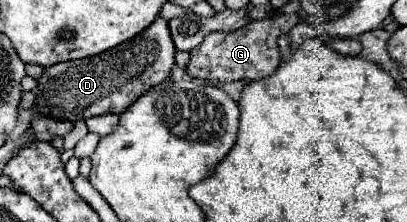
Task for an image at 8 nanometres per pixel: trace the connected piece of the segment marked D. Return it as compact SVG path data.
M159 16L147 30L129 42L85 60L59 62L43 70L37 80L35 108L39 116L55 120L85 120L87 116L123 114L135 100L151 88L163 84L175 66L175 46L167 22Z

